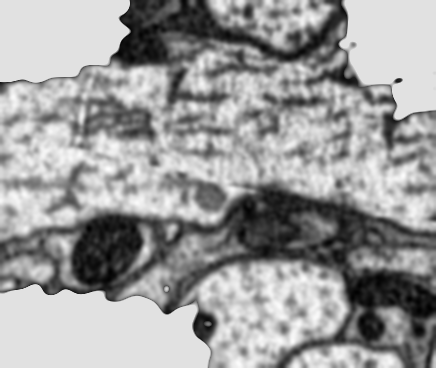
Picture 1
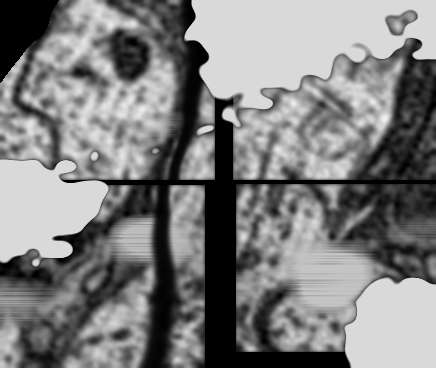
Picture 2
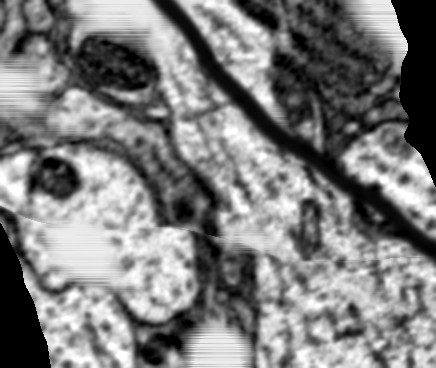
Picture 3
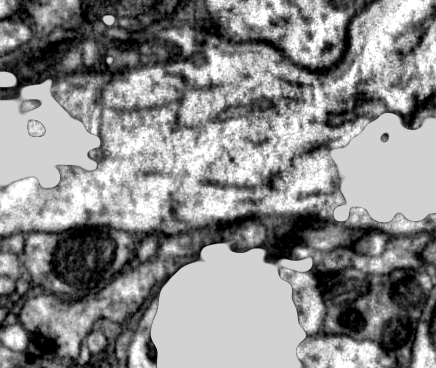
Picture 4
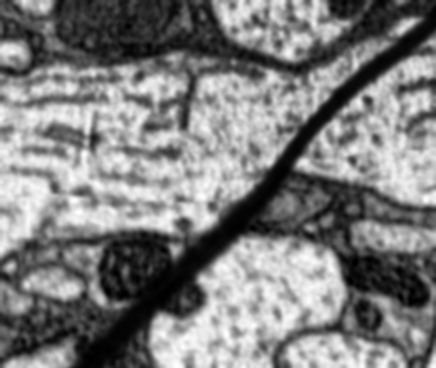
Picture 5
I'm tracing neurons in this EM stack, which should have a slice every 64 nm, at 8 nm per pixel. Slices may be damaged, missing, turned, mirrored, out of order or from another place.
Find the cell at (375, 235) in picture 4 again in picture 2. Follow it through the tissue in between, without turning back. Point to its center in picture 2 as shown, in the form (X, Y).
(95, 281)

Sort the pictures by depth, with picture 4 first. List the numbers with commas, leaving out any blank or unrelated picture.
4, 2, 3, 1, 5

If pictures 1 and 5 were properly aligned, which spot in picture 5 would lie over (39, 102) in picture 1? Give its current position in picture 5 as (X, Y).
(41, 113)

